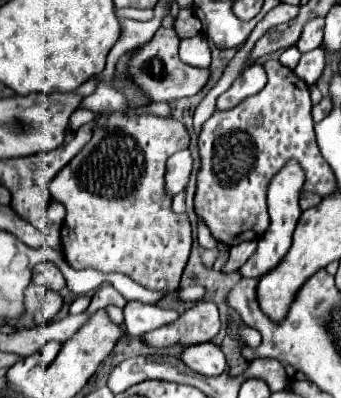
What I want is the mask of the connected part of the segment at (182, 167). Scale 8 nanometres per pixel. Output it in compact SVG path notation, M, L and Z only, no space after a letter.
M190 150L178 152L178 154L170 156L168 168L166 168L166 190L172 196L176 196L188 184L190 172L192 172L192 156L190 156Z

